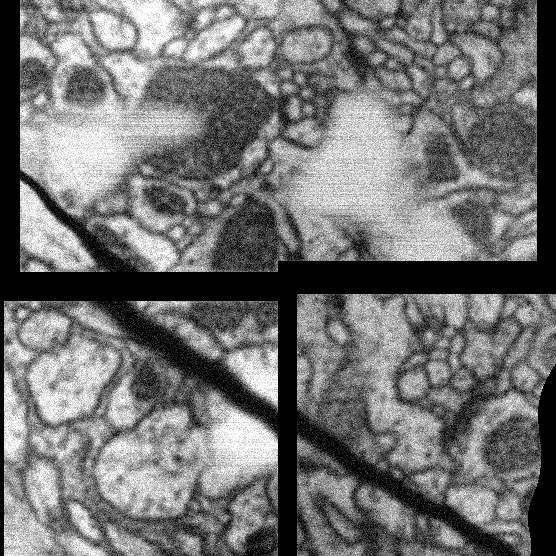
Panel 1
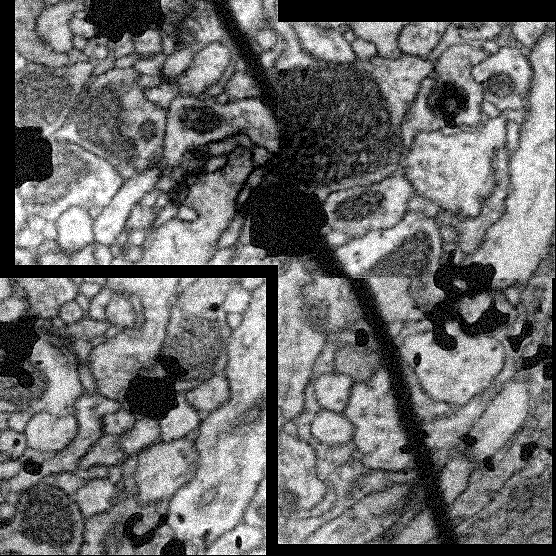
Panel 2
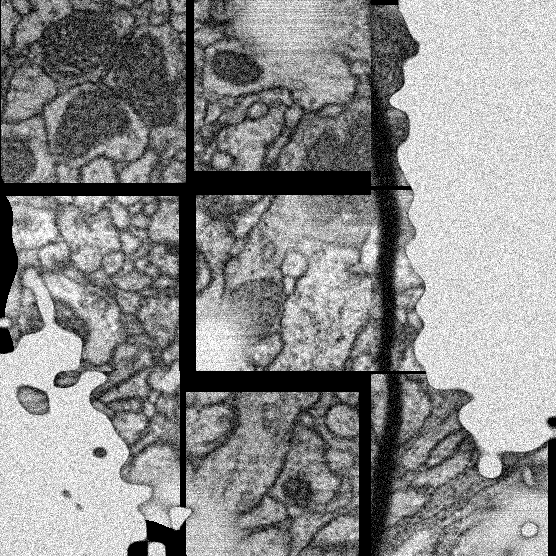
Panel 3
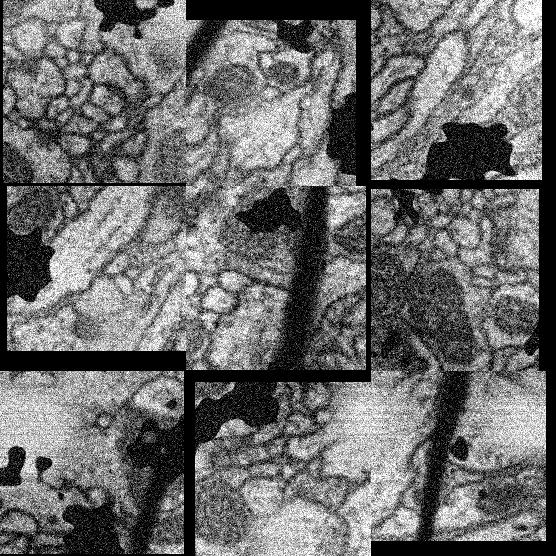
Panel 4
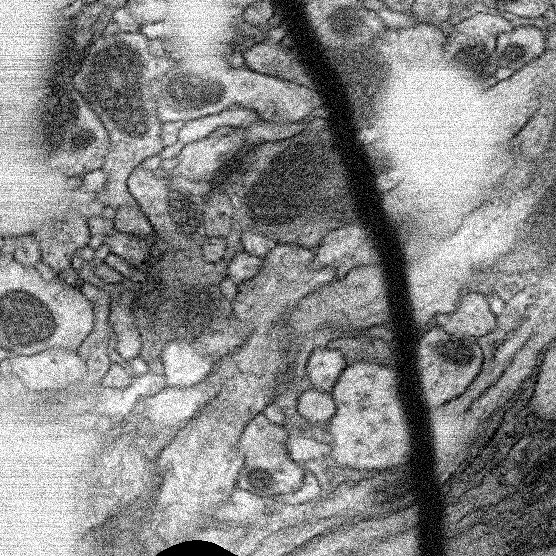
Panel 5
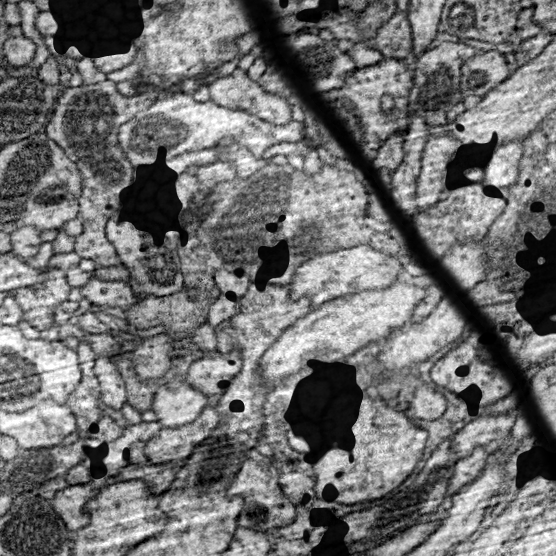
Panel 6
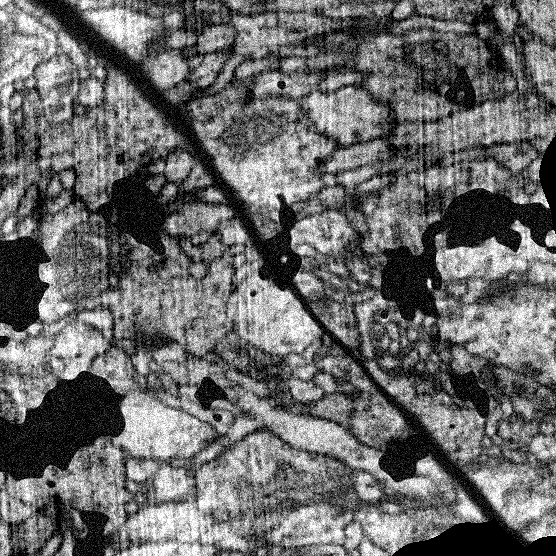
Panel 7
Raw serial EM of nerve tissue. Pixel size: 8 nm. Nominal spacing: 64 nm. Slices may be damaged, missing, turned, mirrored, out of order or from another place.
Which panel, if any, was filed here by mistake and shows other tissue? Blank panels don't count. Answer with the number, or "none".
7

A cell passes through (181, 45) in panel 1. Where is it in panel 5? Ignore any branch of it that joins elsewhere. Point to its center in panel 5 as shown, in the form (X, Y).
(393, 20)

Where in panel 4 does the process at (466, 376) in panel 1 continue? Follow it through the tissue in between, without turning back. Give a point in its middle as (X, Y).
(59, 104)

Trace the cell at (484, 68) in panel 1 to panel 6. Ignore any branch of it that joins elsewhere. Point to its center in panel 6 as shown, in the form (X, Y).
(19, 51)

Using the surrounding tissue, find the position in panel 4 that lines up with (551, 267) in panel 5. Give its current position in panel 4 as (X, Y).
(172, 246)

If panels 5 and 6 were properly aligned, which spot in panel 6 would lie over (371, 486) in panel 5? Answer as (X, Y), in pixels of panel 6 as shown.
(356, 519)

